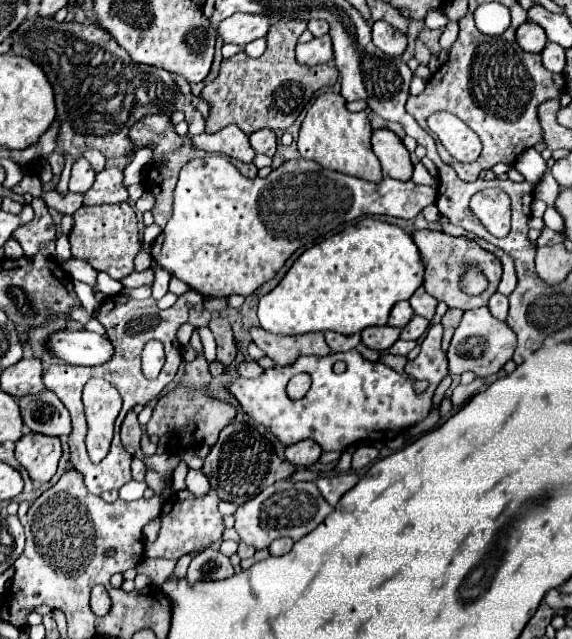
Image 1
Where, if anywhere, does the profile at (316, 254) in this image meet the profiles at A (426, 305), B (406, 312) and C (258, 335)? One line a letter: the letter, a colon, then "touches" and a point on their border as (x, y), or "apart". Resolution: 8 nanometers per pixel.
A: touches (415, 291)
B: touches (393, 306)
C: touches (287, 334)

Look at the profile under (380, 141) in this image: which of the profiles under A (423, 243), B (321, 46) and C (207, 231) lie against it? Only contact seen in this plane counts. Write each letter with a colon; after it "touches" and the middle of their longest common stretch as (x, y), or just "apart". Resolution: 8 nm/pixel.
A: apart
B: apart
C: touches (396, 179)

